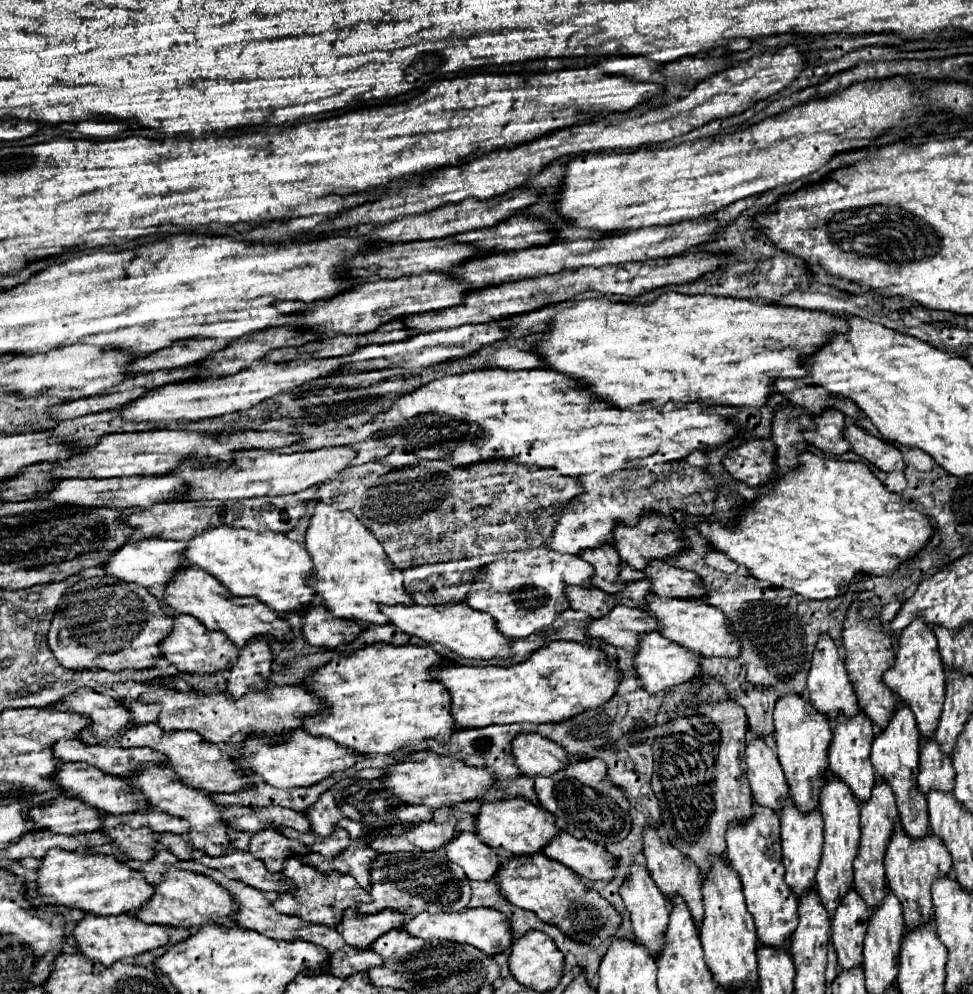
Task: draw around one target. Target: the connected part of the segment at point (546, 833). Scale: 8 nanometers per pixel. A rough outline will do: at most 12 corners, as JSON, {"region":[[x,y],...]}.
{"region":[[526,798],[484,802],[478,838],[518,856],[540,852],[560,832]]}

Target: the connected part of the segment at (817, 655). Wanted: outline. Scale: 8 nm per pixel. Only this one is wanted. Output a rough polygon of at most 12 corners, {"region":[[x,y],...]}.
{"region":[[820,634],[806,688],[816,710],[858,712],[836,642]]}

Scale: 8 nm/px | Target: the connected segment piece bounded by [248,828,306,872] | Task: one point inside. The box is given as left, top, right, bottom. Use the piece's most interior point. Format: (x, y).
(271, 847)

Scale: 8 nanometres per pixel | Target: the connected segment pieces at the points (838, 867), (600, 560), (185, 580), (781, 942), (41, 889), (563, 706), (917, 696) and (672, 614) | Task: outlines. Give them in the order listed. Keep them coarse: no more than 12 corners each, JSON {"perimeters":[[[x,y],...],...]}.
{"perimeters":[[[824,776],[824,846],[816,890],[834,916],[852,888],[860,808],[852,790]],[[612,544],[588,548],[580,558],[594,566],[592,586],[622,590],[620,558]],[[196,566],[176,570],[162,600],[224,632],[238,648],[292,638],[256,598],[234,598]],[[752,802],[726,830],[758,942],[788,950],[798,898],[784,880],[780,820]],[[48,850],[40,898],[136,912],[152,884],[114,856]],[[600,648],[440,664],[458,728],[560,722],[612,698]],[[920,616],[896,638],[884,682],[932,736],[946,676]],[[646,596],[668,640],[702,656],[738,656],[722,610]]]}

